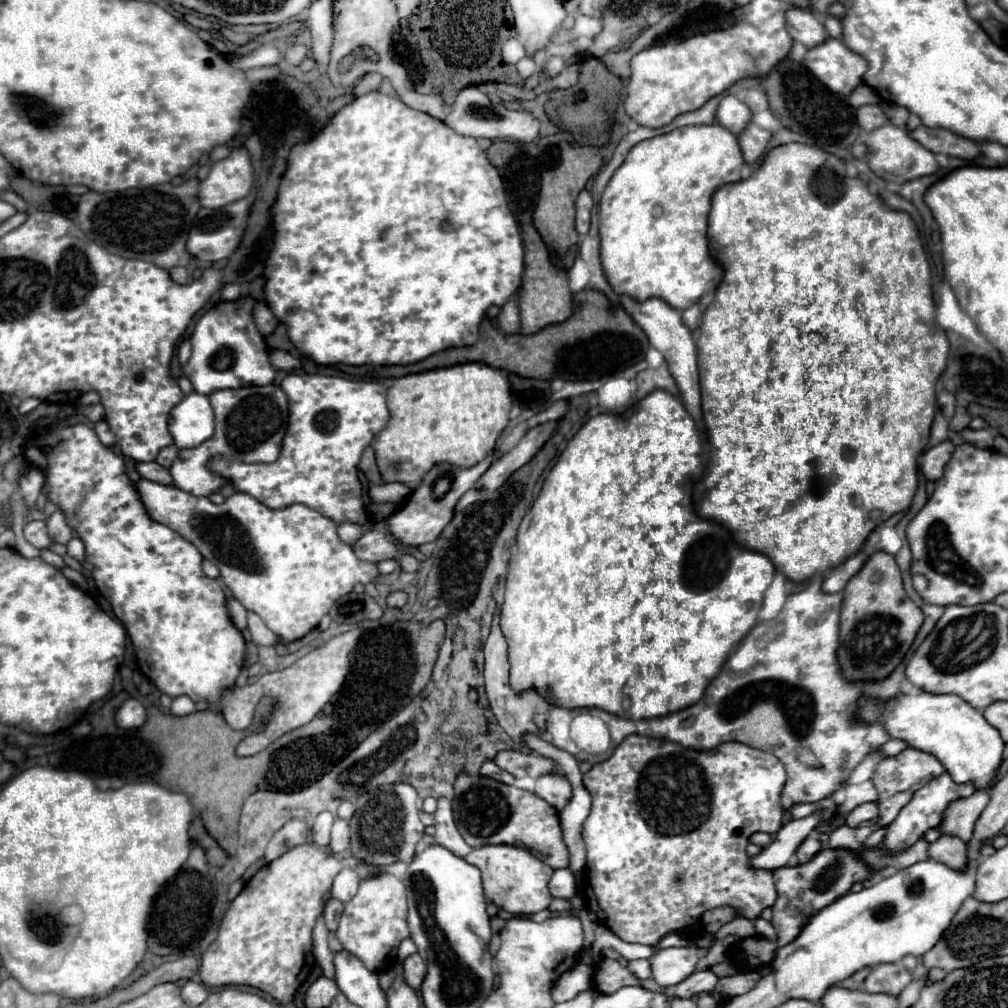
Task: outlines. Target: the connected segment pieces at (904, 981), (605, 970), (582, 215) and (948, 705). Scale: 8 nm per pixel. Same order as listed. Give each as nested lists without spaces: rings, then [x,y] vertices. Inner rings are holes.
[[[879,964],[865,980],[867,992],[885,992],[899,996],[899,992],[911,982],[911,972],[901,964]]]
[[[605,958],[605,966],[601,966],[601,974],[593,976],[593,982],[597,982],[597,990],[603,994],[609,992],[609,988],[621,988],[629,984],[639,984],[637,978],[619,962]]]
[[[583,190],[577,198],[577,232],[585,236],[591,226],[591,208],[593,208],[593,198],[587,190]]]
[[[901,694],[895,698],[891,714],[887,714],[887,706],[861,700],[857,714],[863,722],[881,722],[891,738],[901,738],[909,746],[933,754],[957,784],[973,782],[977,790],[991,790],[997,782],[1005,742],[979,710],[955,694]]]

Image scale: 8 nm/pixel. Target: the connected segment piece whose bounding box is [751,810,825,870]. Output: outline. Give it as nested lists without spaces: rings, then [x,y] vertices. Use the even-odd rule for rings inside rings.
[[[815,810],[813,814],[801,818],[801,820],[791,820],[787,822],[779,832],[773,844],[763,848],[763,852],[755,858],[751,858],[751,864],[755,868],[765,868],[765,870],[775,870],[783,868],[789,864],[791,856],[797,852],[801,842],[817,828],[817,824],[825,818],[825,810]]]

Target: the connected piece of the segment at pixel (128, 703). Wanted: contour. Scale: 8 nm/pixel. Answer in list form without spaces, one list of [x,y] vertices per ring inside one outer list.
[[[129,698],[121,704],[121,708],[117,710],[115,714],[115,724],[119,728],[137,728],[137,726],[143,726],[145,724],[145,708],[139,700],[135,698]]]

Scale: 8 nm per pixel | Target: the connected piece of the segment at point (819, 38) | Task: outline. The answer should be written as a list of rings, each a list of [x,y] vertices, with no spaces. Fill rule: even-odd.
[[[789,8],[785,12],[787,30],[795,42],[801,42],[807,48],[821,44],[827,38],[827,32],[819,20],[815,20],[809,8]]]

